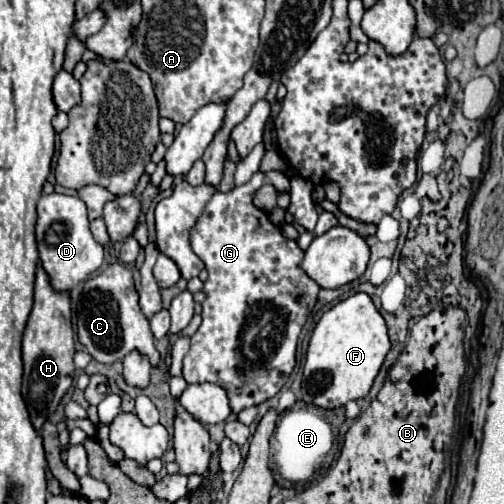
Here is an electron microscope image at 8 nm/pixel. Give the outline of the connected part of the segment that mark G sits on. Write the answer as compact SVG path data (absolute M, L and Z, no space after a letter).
M257 172L247 184L237 186L229 194L215 192L191 230L193 252L205 262L209 278L205 282L207 298L203 302L203 322L191 336L191 348L183 358L183 378L187 382L211 382L221 386L229 396L233 414L273 398L285 386L295 368L299 334L319 294L317 282L301 268L305 252L295 240L287 240L263 210L253 206L253 194L263 182L265 174Z

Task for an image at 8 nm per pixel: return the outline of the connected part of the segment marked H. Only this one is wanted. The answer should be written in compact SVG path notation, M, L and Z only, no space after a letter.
M37 264L35 274L35 304L27 320L23 336L23 398L27 402L33 426L39 430L43 422L55 412L63 394L71 388L73 382L73 324L71 324L71 298L69 292L55 292L51 288L51 278L43 272L43 266Z

